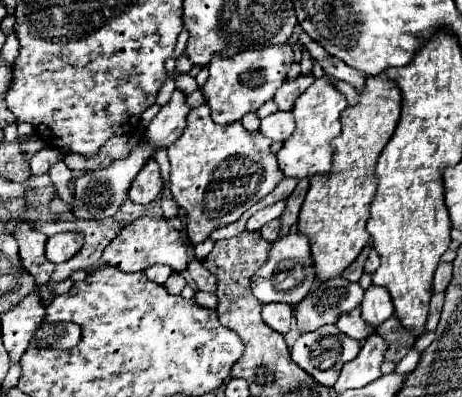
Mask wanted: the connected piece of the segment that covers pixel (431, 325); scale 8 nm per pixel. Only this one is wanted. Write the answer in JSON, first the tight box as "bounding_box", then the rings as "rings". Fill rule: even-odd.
{"bounding_box":[426,293,444,331],"rings":[[[436,293],[430,301],[430,319],[426,323],[426,329],[428,331],[434,331],[438,321],[440,321],[440,311],[442,311],[442,305],[444,305],[444,293]]]}

